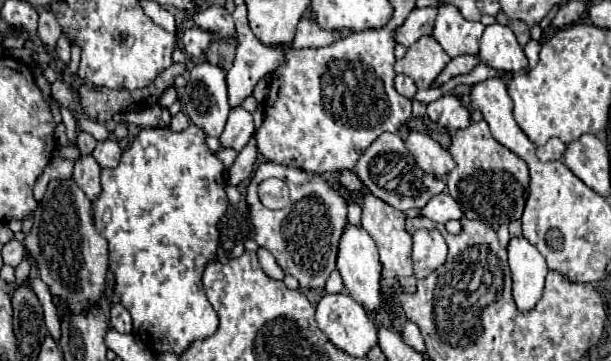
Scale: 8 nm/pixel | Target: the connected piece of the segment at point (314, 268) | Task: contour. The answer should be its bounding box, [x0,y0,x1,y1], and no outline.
[246,162,348,290]

